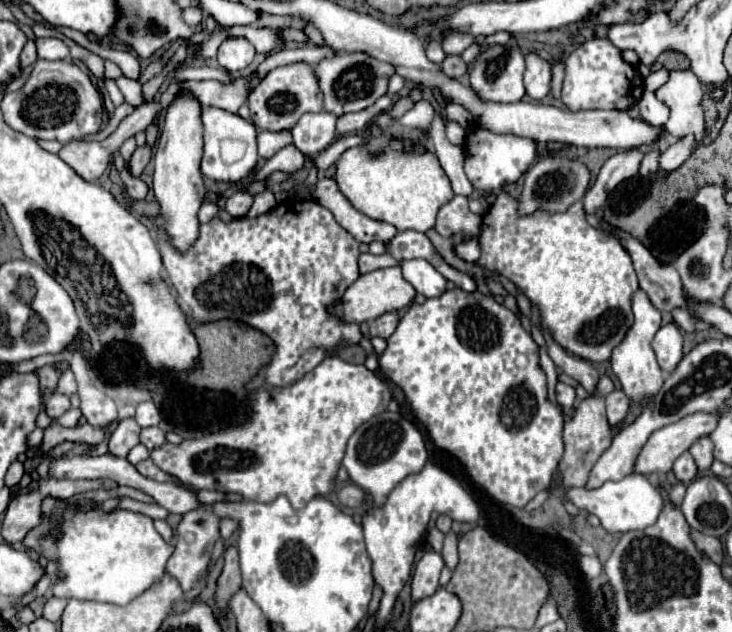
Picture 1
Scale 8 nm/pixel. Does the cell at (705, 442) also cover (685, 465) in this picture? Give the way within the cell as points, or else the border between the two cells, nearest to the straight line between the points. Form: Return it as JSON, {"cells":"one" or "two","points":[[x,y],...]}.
{"cells":"two","points":[[689,451],[693,455],[693,458],[697,463],[698,469],[700,470],[700,474]]}

